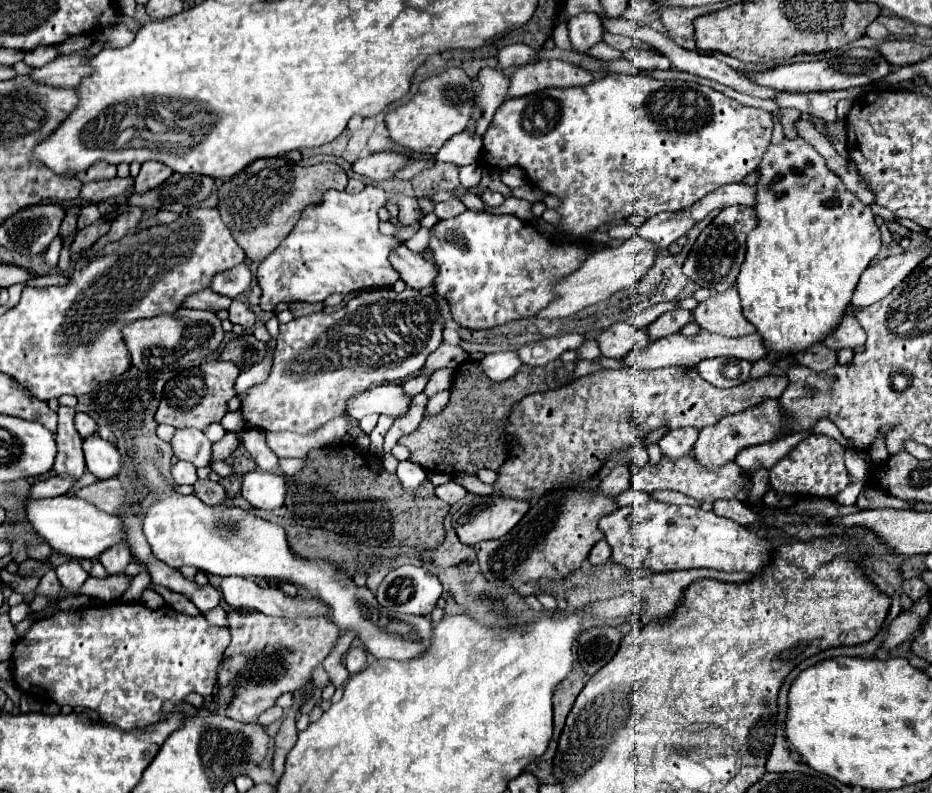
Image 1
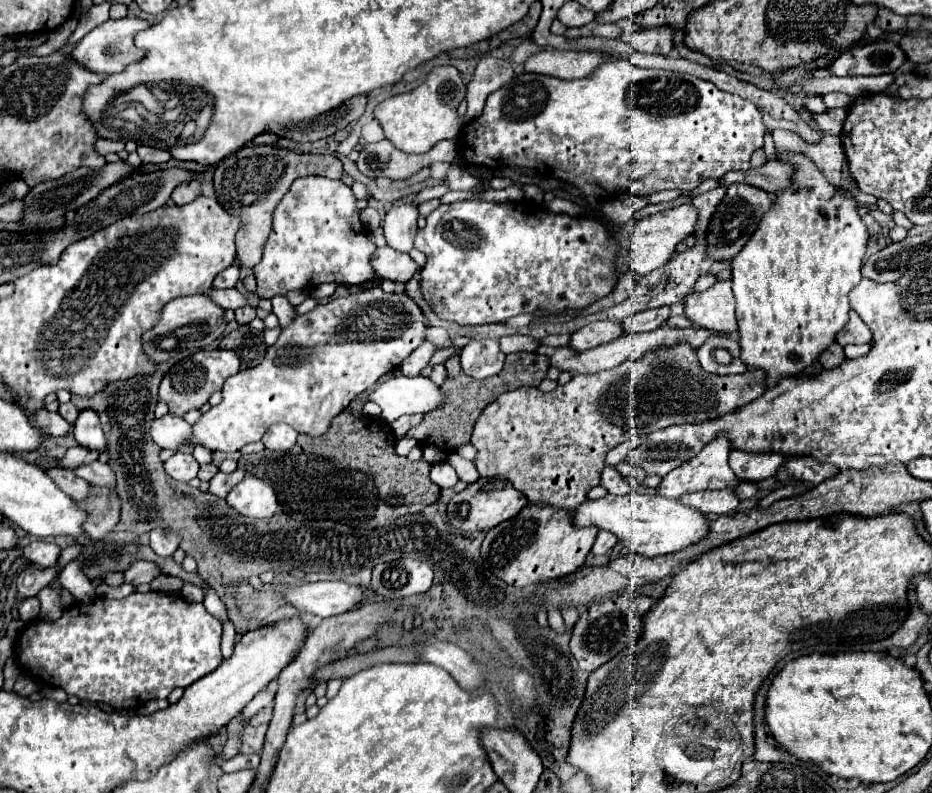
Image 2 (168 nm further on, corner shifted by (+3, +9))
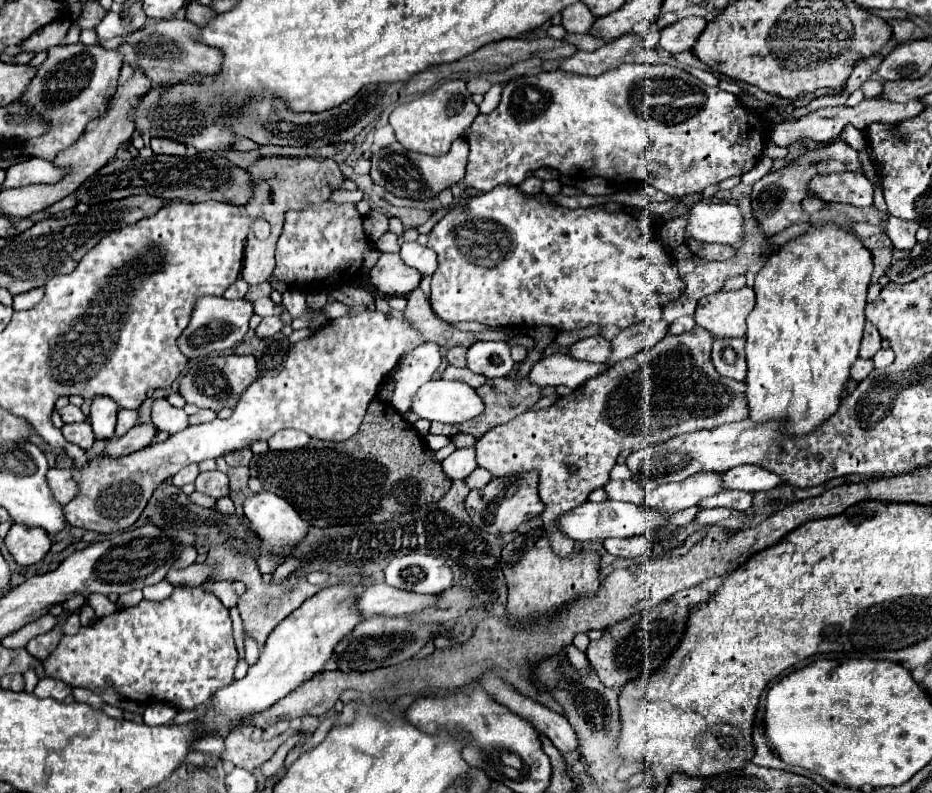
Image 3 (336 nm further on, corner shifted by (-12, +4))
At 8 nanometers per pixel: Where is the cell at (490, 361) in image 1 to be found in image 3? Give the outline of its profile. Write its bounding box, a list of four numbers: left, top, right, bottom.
[467,342,515,378]

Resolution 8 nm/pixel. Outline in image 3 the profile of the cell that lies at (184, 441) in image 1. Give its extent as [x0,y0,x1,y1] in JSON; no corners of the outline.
[151,400,189,434]

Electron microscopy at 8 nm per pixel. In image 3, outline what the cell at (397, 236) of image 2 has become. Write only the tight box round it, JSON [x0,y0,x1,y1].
[401,242,437,276]

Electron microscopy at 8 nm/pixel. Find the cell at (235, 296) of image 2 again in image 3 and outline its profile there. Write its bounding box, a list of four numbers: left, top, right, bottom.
[253,298,283,316]

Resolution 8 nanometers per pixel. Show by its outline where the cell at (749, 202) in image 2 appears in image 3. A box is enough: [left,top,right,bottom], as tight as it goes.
[751,140,863,236]

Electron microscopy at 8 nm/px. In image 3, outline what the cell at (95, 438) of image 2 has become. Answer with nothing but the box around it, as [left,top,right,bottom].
[89,396,119,440]

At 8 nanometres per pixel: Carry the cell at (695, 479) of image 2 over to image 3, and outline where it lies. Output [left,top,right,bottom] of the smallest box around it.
[643,472,725,514]

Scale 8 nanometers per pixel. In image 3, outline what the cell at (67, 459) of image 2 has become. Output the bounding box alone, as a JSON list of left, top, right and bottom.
[103,424,157,458]

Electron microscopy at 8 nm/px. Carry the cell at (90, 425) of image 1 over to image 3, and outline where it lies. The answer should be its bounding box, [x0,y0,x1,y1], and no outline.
[59,404,87,422]

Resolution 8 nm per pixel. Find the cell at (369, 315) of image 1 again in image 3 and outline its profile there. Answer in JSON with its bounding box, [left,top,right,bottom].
[65,310,423,534]

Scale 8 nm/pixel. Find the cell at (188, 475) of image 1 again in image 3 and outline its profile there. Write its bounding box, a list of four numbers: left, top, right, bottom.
[173,464,199,488]

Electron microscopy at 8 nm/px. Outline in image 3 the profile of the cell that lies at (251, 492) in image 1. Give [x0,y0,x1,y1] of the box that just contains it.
[243,492,309,574]

